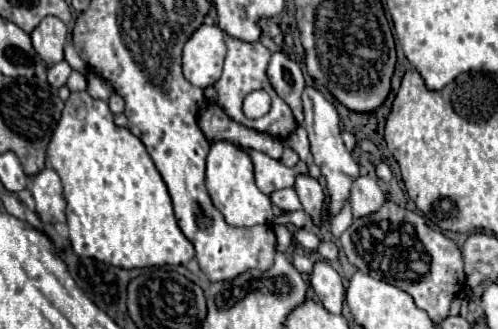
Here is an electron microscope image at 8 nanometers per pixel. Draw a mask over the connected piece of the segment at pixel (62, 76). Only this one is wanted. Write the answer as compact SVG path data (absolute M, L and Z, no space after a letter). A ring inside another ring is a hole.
M61 60L61 62L57 62L57 64L49 70L47 80L49 80L49 84L51 84L53 88L61 88L61 86L67 84L69 74L71 74L71 66L69 66L65 60Z

